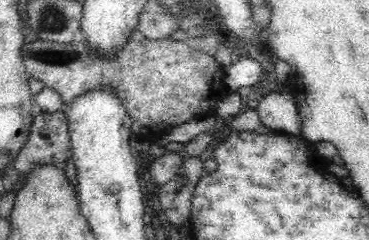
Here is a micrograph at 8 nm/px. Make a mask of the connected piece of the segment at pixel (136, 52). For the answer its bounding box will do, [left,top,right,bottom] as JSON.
[22,30,227,143]

